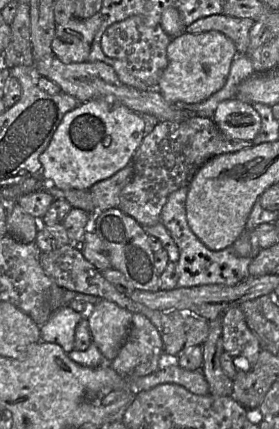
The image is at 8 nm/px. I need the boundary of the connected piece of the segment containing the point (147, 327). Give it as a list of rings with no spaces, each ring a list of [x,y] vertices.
[[[134,313],[127,339],[110,366],[126,376],[154,355],[163,353],[163,341],[152,322],[141,313]]]

